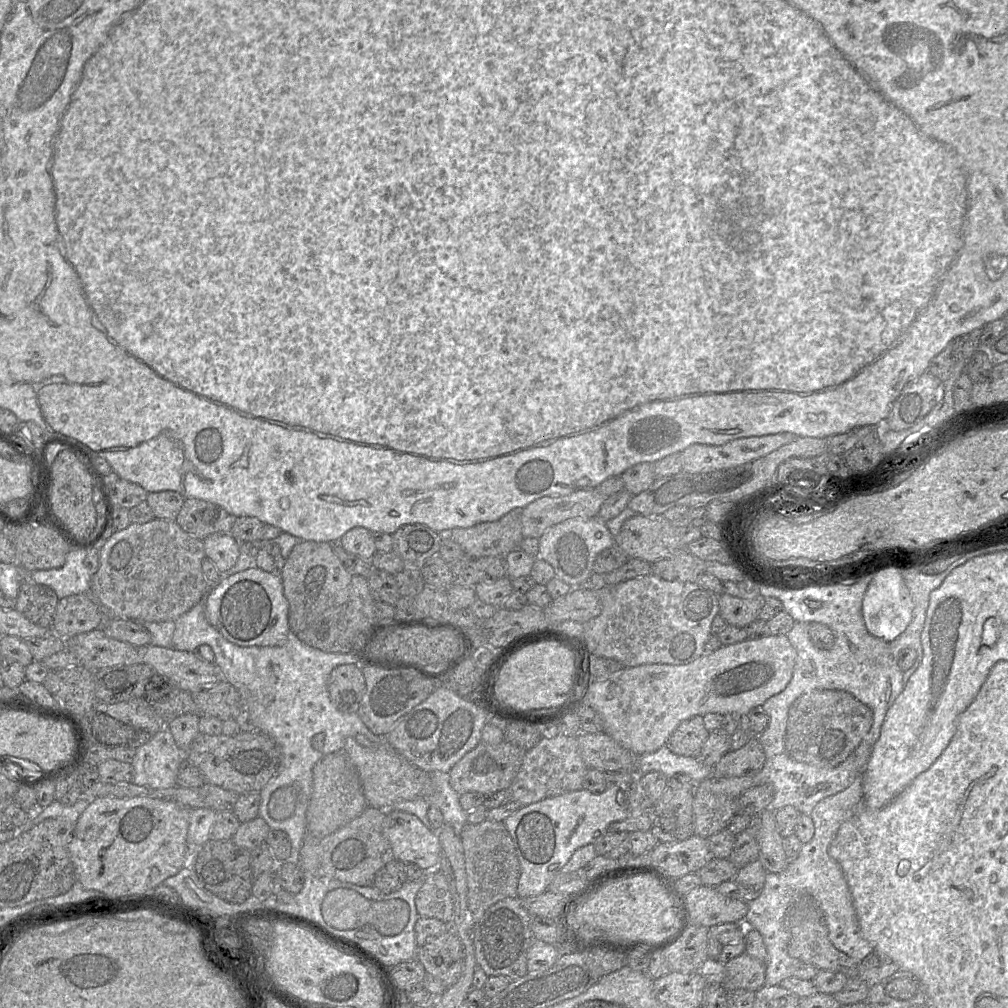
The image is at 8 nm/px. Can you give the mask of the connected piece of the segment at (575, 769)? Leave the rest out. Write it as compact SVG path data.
M559 734L552 739L542 738L537 746L525 753L522 766L510 787L512 800L526 806L549 797L581 790L587 770L579 752L577 736Z

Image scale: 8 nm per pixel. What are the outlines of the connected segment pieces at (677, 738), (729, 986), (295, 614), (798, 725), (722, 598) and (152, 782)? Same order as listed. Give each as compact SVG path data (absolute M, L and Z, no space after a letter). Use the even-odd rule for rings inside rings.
M695 715L680 723L666 745L675 754L697 758L710 733L703 716Z
M743 953L725 963L726 976L722 984L726 990L757 991L765 985L766 963Z
M299 541L291 550L282 569L279 570L279 576L289 604L290 631L302 642L331 653L350 653L360 646L367 629L376 620L376 601L371 594L368 579L351 572L334 553L332 543Z
M813 689L800 695L790 706L784 749L793 760L832 768L855 752L873 723L871 708L842 690Z
M722 593L719 595L719 615L730 625L746 627L759 617L764 598L762 594L754 598L741 598Z
M163 727L149 741L138 747L132 762L132 783L150 789L168 789L176 786L176 778L183 752L170 731Z

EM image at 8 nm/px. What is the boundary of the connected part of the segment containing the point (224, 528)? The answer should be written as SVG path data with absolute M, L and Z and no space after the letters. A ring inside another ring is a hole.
M189 498L175 521L186 533L203 541L215 533L231 533L235 517L212 502Z

